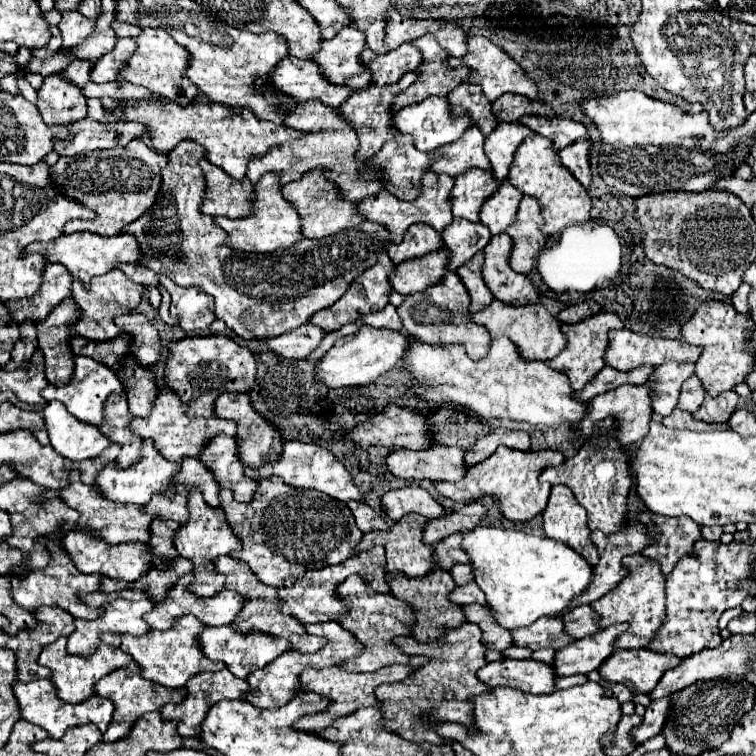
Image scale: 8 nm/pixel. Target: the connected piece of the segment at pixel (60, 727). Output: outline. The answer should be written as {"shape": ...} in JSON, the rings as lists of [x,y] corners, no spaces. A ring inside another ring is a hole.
{"shape":[[[37,679],[37,681],[31,681],[31,683],[21,683],[21,681],[15,681],[13,683],[13,695],[19,703],[19,709],[21,709],[21,717],[27,719],[29,723],[35,723],[39,725],[41,729],[47,731],[49,737],[53,739],[59,739],[63,737],[63,733],[69,729],[69,727],[79,727],[79,725],[85,725],[85,723],[95,723],[99,727],[99,731],[105,731],[109,721],[111,721],[111,713],[113,713],[113,705],[111,701],[107,701],[105,697],[89,697],[81,703],[65,703],[65,701],[59,701],[57,693],[55,693],[55,685],[51,685],[49,679]]]}

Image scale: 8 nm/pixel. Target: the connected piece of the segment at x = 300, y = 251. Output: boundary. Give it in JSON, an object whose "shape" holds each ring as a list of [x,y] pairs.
{"shape":[[[183,141],[183,145],[177,145],[171,153],[167,153],[169,163],[167,163],[165,169],[161,169],[161,187],[159,187],[159,193],[157,193],[157,199],[155,199],[153,207],[151,207],[147,213],[143,213],[139,219],[135,219],[131,225],[127,225],[127,229],[123,229],[123,233],[133,235],[133,237],[137,239],[137,243],[139,243],[141,259],[137,261],[137,265],[147,267],[147,269],[151,269],[151,271],[155,271],[155,273],[161,273],[161,275],[165,273],[165,275],[167,275],[173,283],[177,283],[177,285],[193,285],[193,287],[201,289],[203,293],[211,295],[211,297],[215,299],[215,317],[221,319],[221,321],[225,321],[225,325],[227,325],[231,331],[235,331],[241,339],[271,339],[271,337],[277,337],[277,335],[281,335],[281,333],[285,333],[285,331],[291,331],[291,329],[295,329],[295,327],[299,327],[299,325],[305,325],[319,309],[327,309],[327,307],[331,307],[337,299],[341,299],[341,295],[349,289],[351,281],[353,281],[355,277],[359,277],[359,273],[363,273],[365,269],[369,269],[371,265],[375,265],[377,253],[379,253],[381,249],[385,249],[385,243],[389,243],[389,233],[387,233],[387,229],[383,229],[381,225],[375,225],[375,223],[371,223],[371,221],[363,221],[361,225],[351,227],[351,229],[345,229],[345,231],[341,231],[341,233],[335,233],[335,235],[329,235],[329,237],[323,237],[323,239],[303,239],[303,241],[295,243],[293,247],[277,249],[277,251],[271,251],[271,253],[247,253],[247,251],[227,249],[227,247],[221,245],[221,241],[225,239],[225,235],[223,235],[223,231],[213,223],[213,217],[207,217],[207,215],[201,215],[201,213],[199,213],[199,205],[201,205],[201,201],[203,201],[203,171],[199,169],[199,161],[201,161],[203,157],[205,157],[203,147],[201,147],[201,145],[195,145],[195,141]]]}

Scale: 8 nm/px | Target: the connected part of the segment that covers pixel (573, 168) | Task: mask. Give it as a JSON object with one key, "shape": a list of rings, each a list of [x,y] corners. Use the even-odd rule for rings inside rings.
{"shape":[[[577,139],[575,143],[567,145],[565,149],[559,149],[561,165],[583,185],[591,185],[591,169],[589,169],[589,141]]]}

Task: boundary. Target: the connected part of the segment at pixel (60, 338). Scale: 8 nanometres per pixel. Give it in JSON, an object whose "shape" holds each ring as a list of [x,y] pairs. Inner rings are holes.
{"shape":[[[63,299],[57,307],[51,309],[51,313],[37,323],[37,347],[45,357],[45,377],[51,385],[65,385],[71,379],[71,349],[67,345],[69,341],[69,327],[79,319],[79,309],[71,299]]]}

